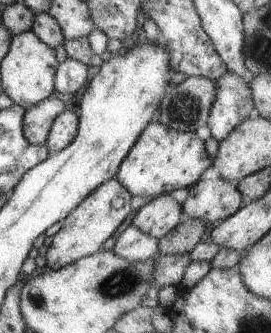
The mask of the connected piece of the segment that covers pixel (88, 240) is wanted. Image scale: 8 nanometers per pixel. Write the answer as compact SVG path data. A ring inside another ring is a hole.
M116 176L92 190L91 194L62 220L61 230L53 236L53 241L47 249L44 270L59 270L80 258L99 252L107 238L113 236L115 230L131 213L131 198L133 195Z

